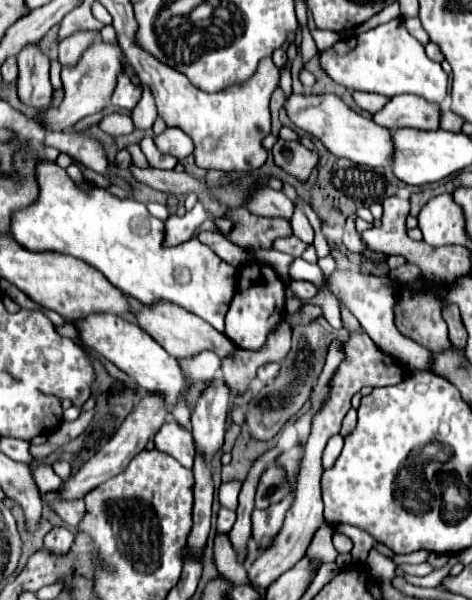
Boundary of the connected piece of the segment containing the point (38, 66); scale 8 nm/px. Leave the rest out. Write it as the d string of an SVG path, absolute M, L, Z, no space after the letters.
M27 45L19 55L19 79L17 93L21 103L33 109L45 109L51 103L51 81L49 81L49 59L39 51L37 45Z

